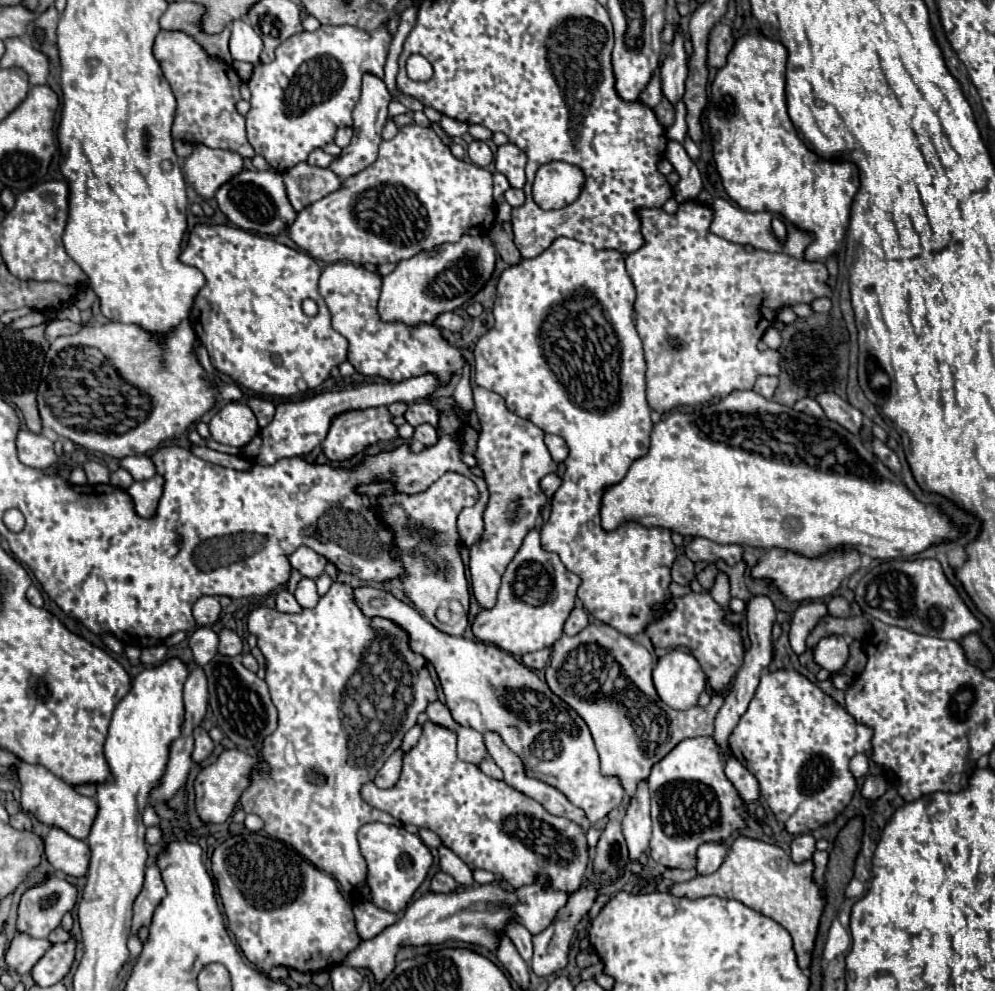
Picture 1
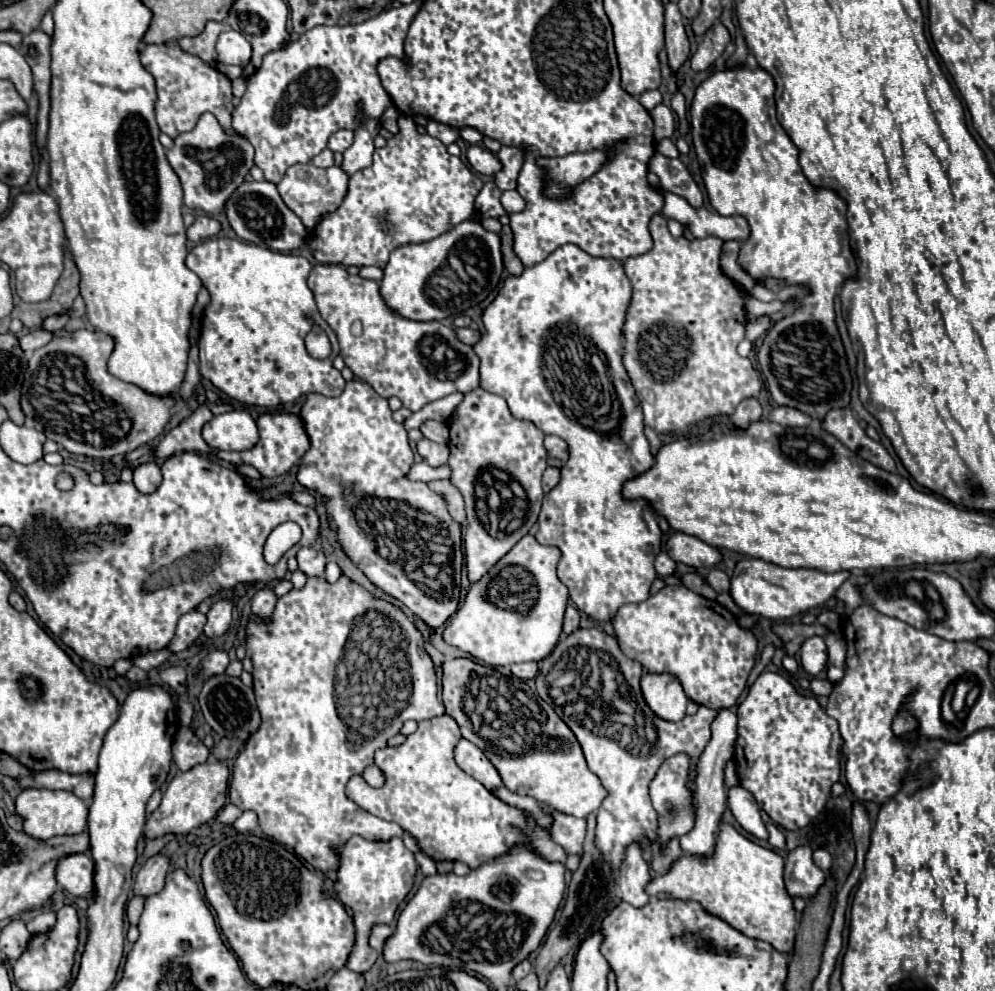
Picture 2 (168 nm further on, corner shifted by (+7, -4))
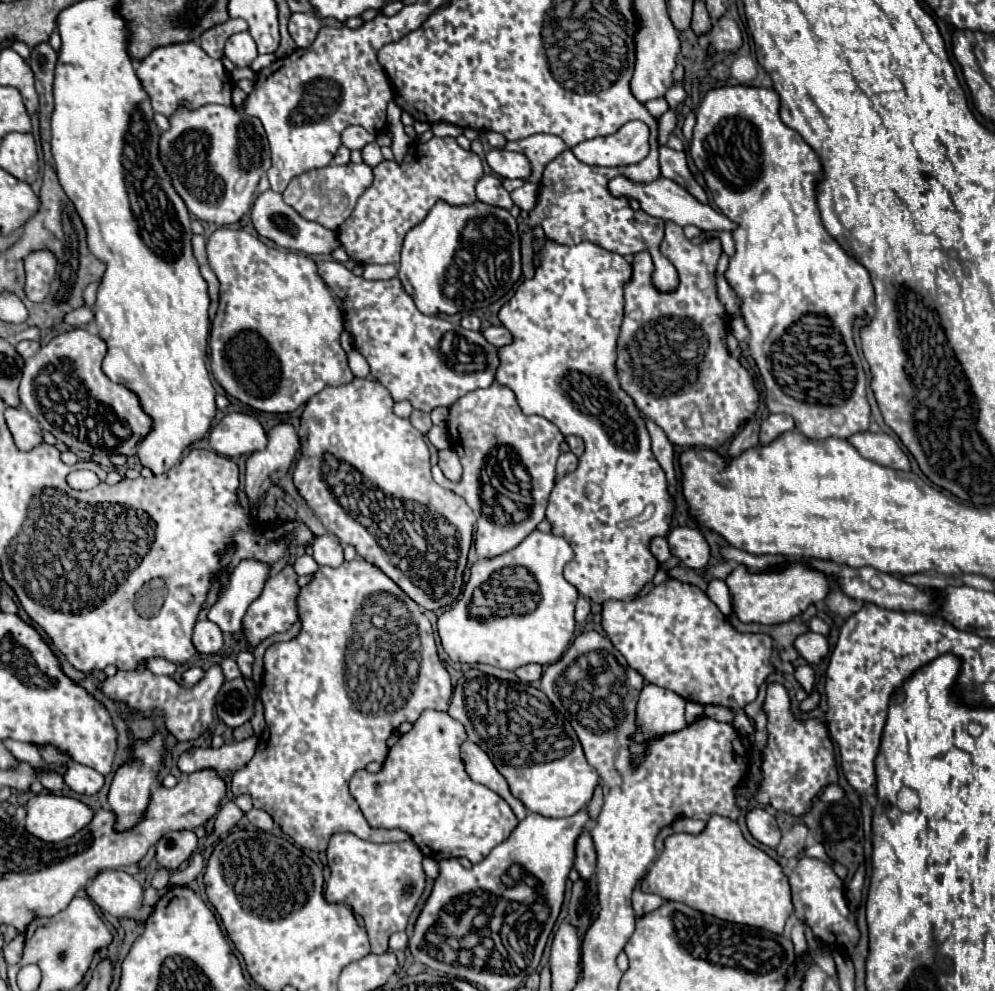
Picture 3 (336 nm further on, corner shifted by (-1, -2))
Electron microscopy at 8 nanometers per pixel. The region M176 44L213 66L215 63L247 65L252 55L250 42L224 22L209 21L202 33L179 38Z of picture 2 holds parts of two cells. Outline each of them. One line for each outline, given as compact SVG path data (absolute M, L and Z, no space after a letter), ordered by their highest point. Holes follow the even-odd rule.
M209 21L202 33L192 37L182 37L176 42L185 52L197 56L210 65L217 63L216 42L218 35L228 29L224 22Z
M228 28L218 35L217 63L247 65L252 55L252 45L238 31Z

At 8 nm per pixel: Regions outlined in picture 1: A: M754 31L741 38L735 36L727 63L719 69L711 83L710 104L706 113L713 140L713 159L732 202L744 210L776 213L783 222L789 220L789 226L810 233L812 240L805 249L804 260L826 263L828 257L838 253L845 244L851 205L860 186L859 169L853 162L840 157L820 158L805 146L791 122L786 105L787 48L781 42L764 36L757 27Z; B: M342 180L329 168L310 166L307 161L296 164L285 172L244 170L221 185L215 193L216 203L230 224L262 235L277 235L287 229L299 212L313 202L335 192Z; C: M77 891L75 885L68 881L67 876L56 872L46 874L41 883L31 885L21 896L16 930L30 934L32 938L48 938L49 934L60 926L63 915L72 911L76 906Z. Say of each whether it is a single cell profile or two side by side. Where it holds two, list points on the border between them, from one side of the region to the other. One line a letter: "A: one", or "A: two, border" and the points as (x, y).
A: one
B: two, border (282, 172), (286, 196), (290, 205), (296, 211)
C: one

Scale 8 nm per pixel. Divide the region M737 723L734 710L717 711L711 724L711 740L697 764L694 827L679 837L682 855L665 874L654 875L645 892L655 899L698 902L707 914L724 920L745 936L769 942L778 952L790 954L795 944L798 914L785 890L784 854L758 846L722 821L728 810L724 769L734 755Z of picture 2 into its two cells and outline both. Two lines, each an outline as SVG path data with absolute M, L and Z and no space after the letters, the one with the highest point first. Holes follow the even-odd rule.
M731 709L717 711L711 724L711 740L700 755L695 779L696 793L694 795L695 820L690 833L679 837L683 853L695 856L709 856L714 851L716 837L727 807L727 785L724 783L724 772L727 762L733 758L737 740L737 713Z
M721 821L719 827L719 834L716 837L716 845L714 847L714 851L709 856L695 856L688 853L682 853L681 856L678 857L677 860L674 860L670 865L670 869L662 875L654 875L654 878L650 879L650 882L645 886L645 892L648 893L651 898L655 899L679 899L679 900L693 900L694 902L698 902L704 908L707 914L711 914L716 918L720 918L727 922L728 925L734 927L734 929L738 930L738 932L742 932L745 936L749 938L756 938L757 940L762 940L764 942L769 942L771 946L774 946L778 952L783 952L790 954L794 948L795 944L795 936L796 929L798 923L798 914L794 910L793 899L790 898L790 895L786 893L785 890L785 881L783 876L784 869L784 854L782 852L777 852L774 848L763 848L763 846L758 846L753 841L744 837L740 834L732 825L729 823L725 823Z

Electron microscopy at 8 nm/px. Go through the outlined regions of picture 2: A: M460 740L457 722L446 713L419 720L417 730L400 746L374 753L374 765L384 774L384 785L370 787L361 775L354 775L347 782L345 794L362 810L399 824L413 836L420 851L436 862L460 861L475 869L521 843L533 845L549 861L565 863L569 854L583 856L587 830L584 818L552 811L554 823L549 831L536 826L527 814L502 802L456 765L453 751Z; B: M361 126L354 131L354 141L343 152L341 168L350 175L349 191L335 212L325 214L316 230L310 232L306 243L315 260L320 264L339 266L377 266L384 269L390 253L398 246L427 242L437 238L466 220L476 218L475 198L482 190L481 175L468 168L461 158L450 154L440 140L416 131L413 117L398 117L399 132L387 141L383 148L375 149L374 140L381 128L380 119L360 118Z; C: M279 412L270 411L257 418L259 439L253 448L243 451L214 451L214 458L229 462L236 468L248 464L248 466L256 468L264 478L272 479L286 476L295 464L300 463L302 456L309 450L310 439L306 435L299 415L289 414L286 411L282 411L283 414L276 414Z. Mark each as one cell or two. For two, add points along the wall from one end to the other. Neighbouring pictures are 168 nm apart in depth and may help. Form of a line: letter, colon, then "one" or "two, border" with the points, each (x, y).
A: two, border (549, 831), (551, 838), (566, 855)
B: two, border (375, 149), (372, 152), (370, 164), (350, 175)
C: one

